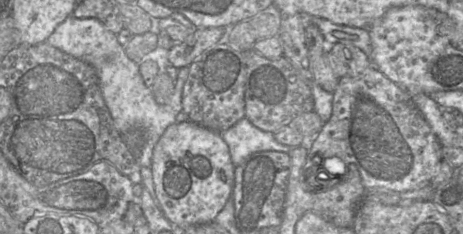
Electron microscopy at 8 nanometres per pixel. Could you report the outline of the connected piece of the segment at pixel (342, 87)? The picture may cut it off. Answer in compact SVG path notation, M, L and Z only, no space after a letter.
M371 65L360 75L340 79L333 94L333 111L330 119L324 123L321 131L310 143L301 145L309 148L306 163L302 168L305 190L315 193L326 192L343 180L344 177L325 169L324 161L329 157L339 157L344 163L355 165L368 192L376 189L406 192L430 183L442 161L442 146L412 102L412 96L405 89Z

